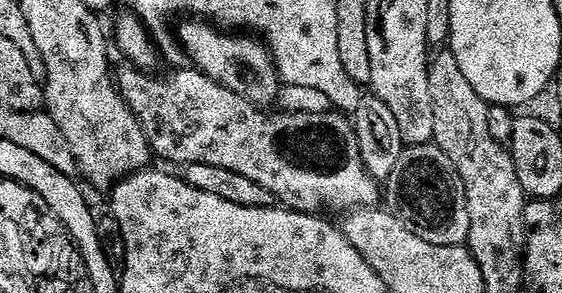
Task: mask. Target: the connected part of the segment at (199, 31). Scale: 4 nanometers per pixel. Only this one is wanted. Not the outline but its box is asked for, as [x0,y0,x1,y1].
[179,21,281,109]

